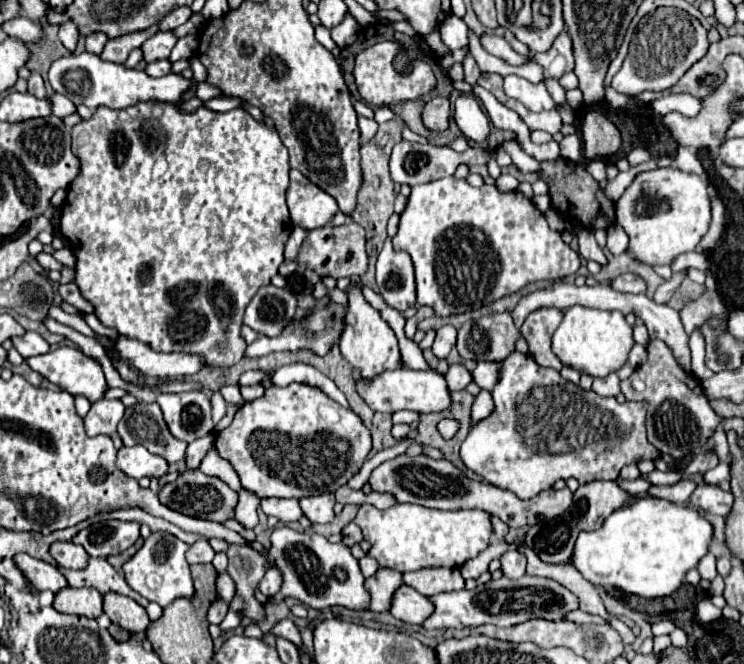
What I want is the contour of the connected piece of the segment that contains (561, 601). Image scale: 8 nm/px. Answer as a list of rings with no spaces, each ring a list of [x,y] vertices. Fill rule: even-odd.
[[[523,575],[521,579],[507,579],[501,577],[497,581],[489,581],[485,585],[477,585],[475,589],[467,591],[449,591],[429,597],[433,603],[433,613],[423,621],[423,627],[427,631],[433,629],[463,629],[466,627],[479,627],[485,623],[499,625],[499,627],[511,627],[517,623],[523,623],[527,619],[563,619],[567,611],[579,607],[579,599],[561,583],[547,579],[547,577],[533,577]]]

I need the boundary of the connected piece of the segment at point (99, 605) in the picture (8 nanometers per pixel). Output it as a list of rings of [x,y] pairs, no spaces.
[[[65,587],[55,593],[53,607],[59,613],[75,613],[87,617],[99,617],[103,613],[103,597],[93,587]]]

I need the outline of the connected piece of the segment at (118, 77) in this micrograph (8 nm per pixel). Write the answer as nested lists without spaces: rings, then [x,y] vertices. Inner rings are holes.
[[[81,53],[81,55],[69,55],[69,57],[57,59],[49,69],[49,83],[57,93],[69,97],[75,105],[83,103],[89,109],[97,109],[101,105],[109,107],[109,109],[123,109],[123,107],[129,107],[131,103],[139,103],[139,101],[147,101],[147,99],[179,103],[181,91],[185,91],[191,81],[183,79],[175,73],[155,79],[155,77],[149,77],[145,71],[125,69],[123,65],[107,63],[93,53]],[[73,81],[77,81],[75,89],[71,87]]]

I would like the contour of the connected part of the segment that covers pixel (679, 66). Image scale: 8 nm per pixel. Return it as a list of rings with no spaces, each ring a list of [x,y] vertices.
[[[659,7],[637,27],[637,33],[629,45],[629,59],[623,61],[623,67],[613,77],[611,87],[617,93],[639,95],[643,91],[665,91],[673,87],[681,75],[691,67],[691,63],[699,61],[709,47],[705,27],[691,17],[689,13],[675,7]]]

